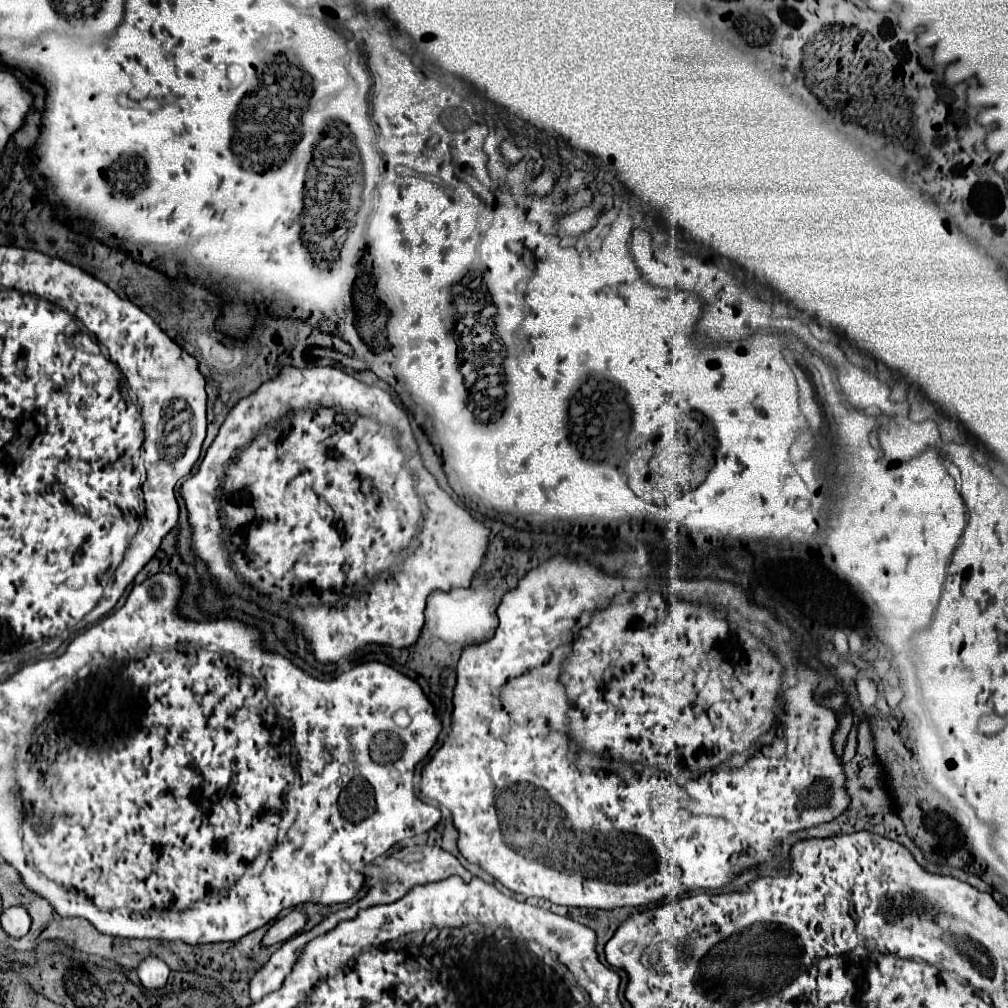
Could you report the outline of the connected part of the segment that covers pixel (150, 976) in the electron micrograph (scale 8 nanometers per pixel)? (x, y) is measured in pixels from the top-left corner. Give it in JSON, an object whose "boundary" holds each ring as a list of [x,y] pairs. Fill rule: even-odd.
{"boundary":[[[149,956],[149,958],[145,958],[145,960],[139,964],[137,974],[139,974],[141,984],[143,984],[147,990],[155,992],[155,990],[161,990],[161,988],[167,984],[169,966],[167,966],[163,960]]]}

